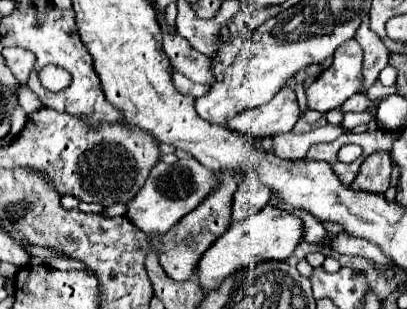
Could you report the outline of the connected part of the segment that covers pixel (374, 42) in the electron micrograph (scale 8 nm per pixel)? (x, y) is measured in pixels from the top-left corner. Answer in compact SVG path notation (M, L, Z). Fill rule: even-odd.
M364 18L354 40L360 44L364 52L364 72L362 72L362 94L364 94L376 82L378 72L388 64L388 48L384 48L384 42L376 36L376 32L372 32L368 18Z

